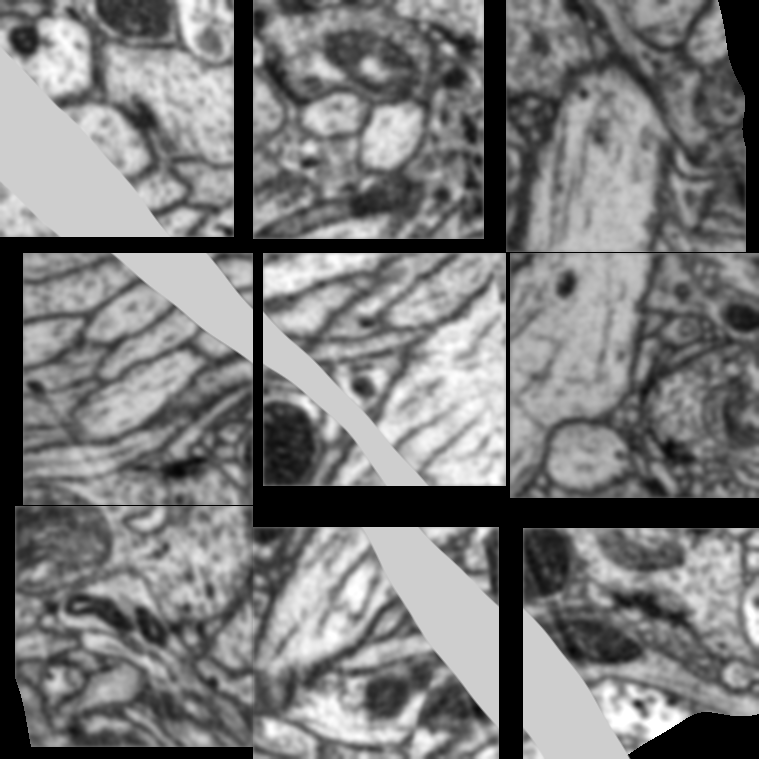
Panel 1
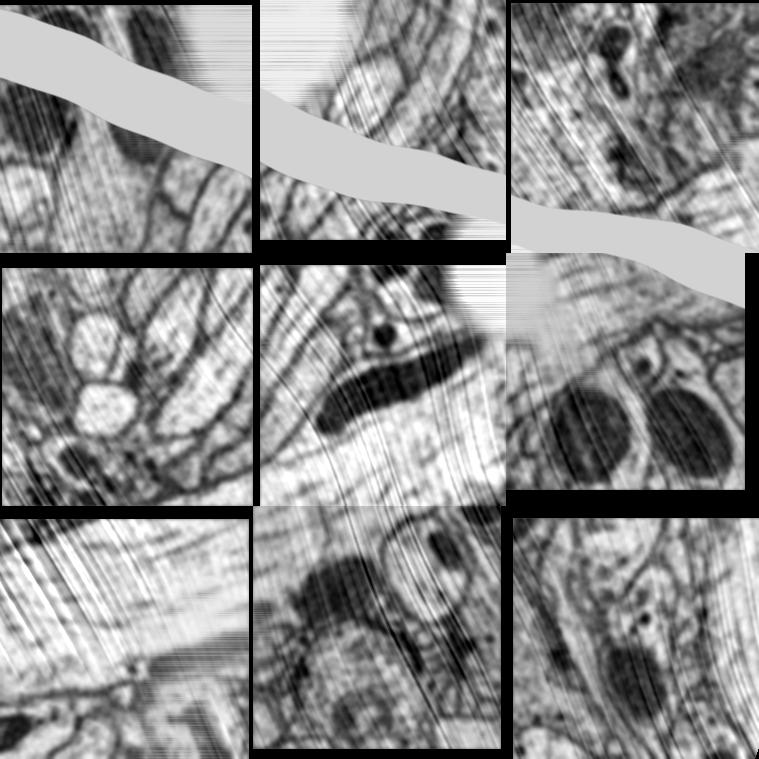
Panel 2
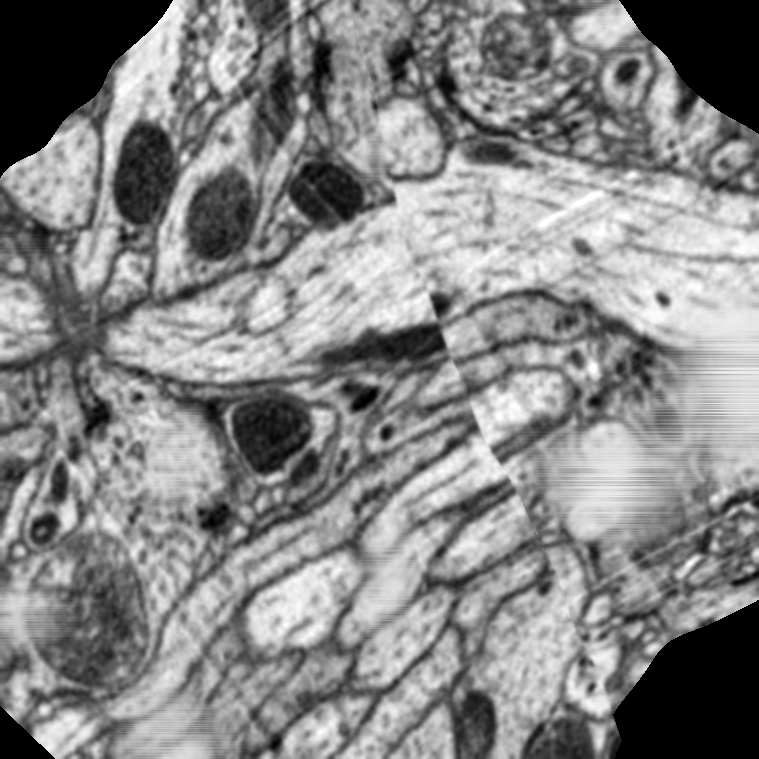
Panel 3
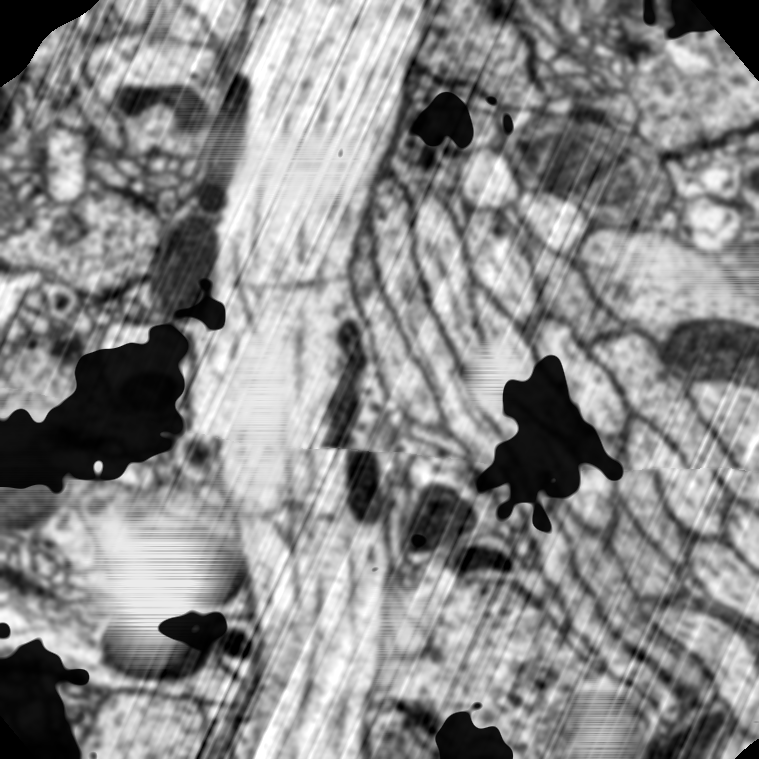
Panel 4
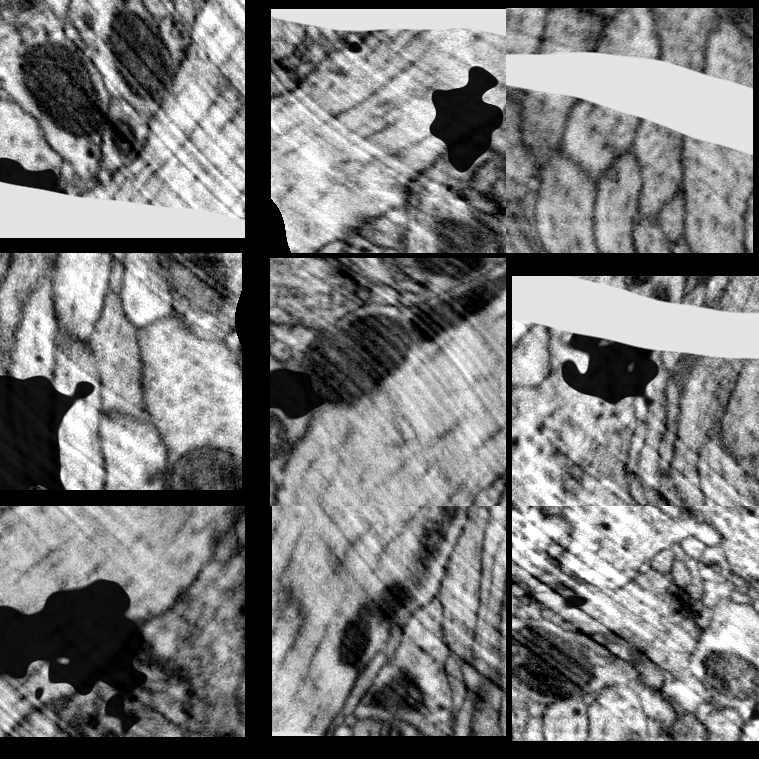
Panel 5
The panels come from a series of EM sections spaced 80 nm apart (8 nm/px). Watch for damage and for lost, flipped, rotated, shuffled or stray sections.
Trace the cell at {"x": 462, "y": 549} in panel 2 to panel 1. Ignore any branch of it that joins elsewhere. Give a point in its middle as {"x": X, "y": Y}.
{"x": 586, "y": 457}

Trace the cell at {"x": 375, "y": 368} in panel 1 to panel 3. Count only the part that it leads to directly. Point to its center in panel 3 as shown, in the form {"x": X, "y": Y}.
{"x": 358, "y": 394}

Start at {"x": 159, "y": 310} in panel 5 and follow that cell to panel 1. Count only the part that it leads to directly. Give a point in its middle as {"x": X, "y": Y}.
{"x": 335, "y": 113}

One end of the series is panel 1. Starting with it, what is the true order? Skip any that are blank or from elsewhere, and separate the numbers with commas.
1, 3, 2, 4, 5

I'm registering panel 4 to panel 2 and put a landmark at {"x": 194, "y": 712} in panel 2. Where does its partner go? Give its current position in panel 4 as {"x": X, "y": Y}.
{"x": 186, "y": 97}

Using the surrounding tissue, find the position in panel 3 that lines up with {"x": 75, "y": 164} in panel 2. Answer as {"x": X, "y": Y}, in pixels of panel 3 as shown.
{"x": 541, "y": 705}

